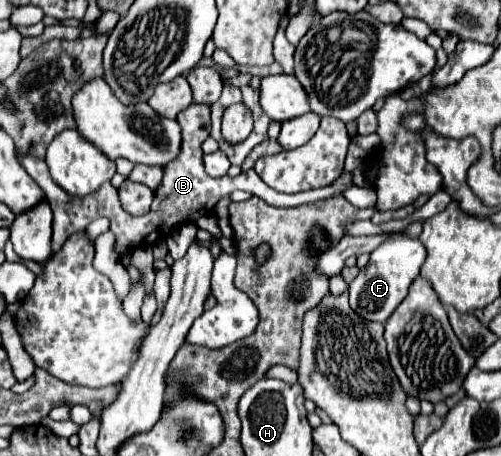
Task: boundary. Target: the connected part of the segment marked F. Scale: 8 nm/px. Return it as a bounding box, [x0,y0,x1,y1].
[349,232,425,322]

